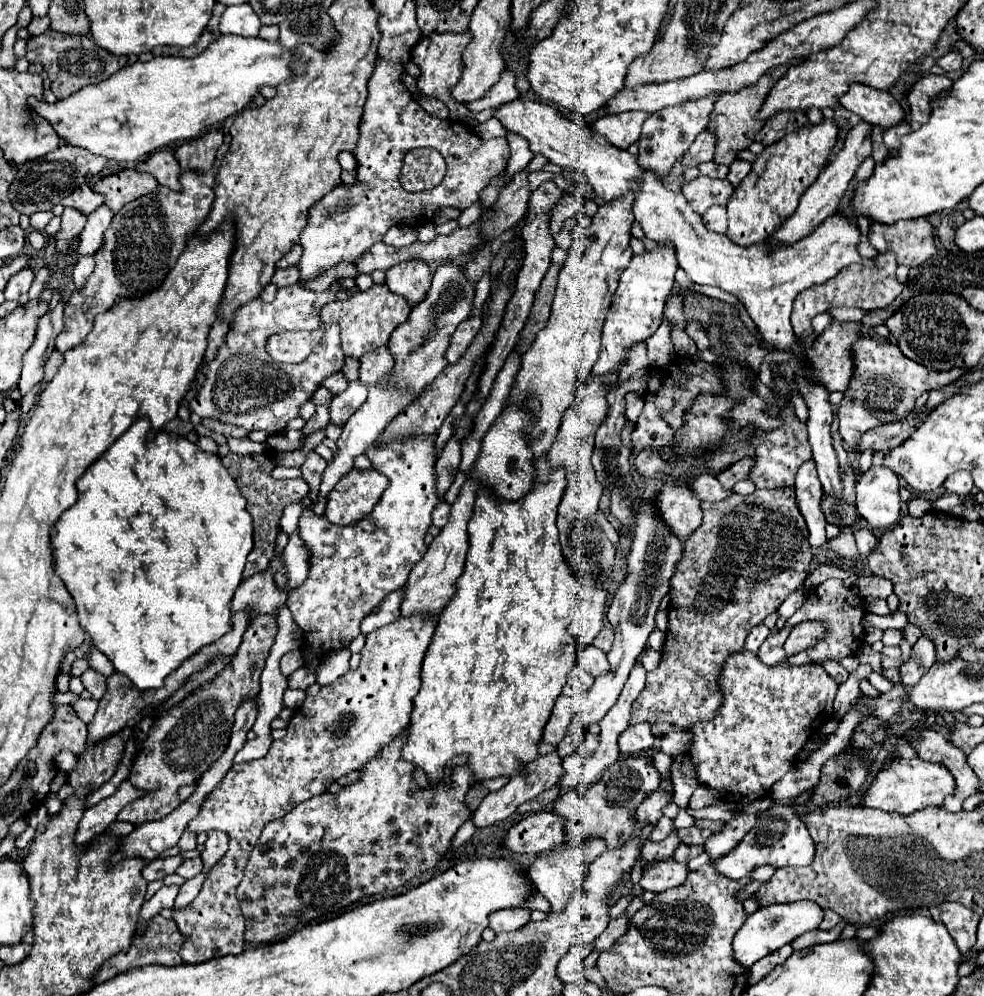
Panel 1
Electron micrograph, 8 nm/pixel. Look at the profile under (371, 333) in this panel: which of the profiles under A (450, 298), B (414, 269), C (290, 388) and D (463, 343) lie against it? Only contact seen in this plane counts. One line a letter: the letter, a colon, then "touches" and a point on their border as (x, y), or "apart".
A: touches (399, 325)
B: touches (399, 294)
C: touches (339, 336)
D: apart

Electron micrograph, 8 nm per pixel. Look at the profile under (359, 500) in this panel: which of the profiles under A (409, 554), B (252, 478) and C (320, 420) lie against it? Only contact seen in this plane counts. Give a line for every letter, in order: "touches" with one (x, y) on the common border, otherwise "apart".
A: touches (370, 510)
B: apart
C: apart

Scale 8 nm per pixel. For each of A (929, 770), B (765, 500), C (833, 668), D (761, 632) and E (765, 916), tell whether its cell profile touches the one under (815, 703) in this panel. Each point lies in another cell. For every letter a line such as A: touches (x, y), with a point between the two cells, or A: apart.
A: apart
B: touches (720, 689)
C: touches (829, 673)
D: touches (750, 650)
E: apart

